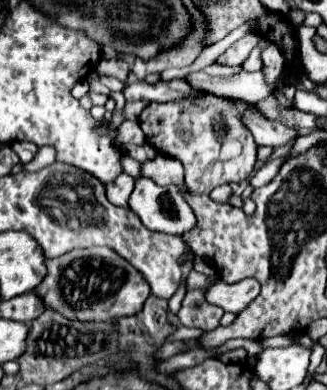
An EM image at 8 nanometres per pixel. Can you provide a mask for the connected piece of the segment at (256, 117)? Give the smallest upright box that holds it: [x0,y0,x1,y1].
[241,105,297,147]

